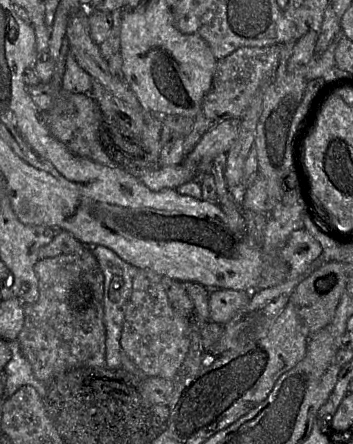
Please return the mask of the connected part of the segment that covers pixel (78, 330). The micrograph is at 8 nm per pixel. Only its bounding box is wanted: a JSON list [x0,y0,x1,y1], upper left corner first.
[17,247,106,383]

